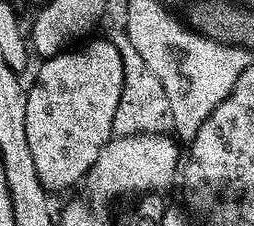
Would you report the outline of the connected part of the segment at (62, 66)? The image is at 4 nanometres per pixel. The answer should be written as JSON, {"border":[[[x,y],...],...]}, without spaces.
{"border":[[[107,37],[89,38],[83,45],[65,49],[60,54],[45,58],[40,64],[36,80],[27,88],[26,141],[30,141],[30,154],[34,157],[34,169],[49,192],[64,191],[83,180],[98,161],[98,153],[113,138],[114,109],[122,97],[122,57]]]}

